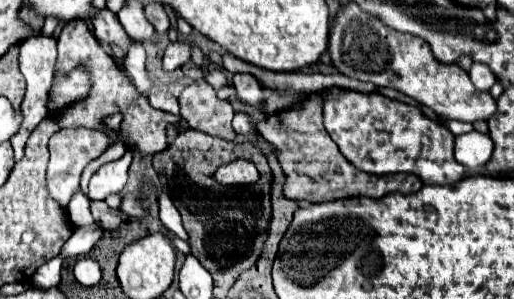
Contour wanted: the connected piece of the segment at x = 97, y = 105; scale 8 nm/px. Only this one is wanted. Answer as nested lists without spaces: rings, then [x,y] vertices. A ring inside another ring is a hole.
[[[75,19],[75,21],[69,21],[61,33],[59,33],[59,57],[57,57],[57,67],[55,67],[55,77],[63,77],[67,73],[71,73],[73,69],[77,69],[79,65],[83,65],[83,69],[87,71],[89,75],[89,81],[91,81],[91,89],[89,89],[89,95],[83,99],[83,101],[75,101],[73,105],[67,105],[61,113],[55,113],[53,119],[57,121],[57,125],[63,129],[63,127],[87,127],[87,129],[99,129],[99,131],[105,131],[111,139],[111,143],[117,141],[117,137],[121,135],[123,143],[127,147],[131,147],[133,151],[139,151],[141,155],[155,155],[163,149],[167,149],[167,137],[165,137],[165,127],[169,123],[173,123],[177,129],[179,129],[179,117],[167,113],[167,111],[161,111],[161,109],[155,109],[149,105],[147,97],[141,97],[135,89],[135,85],[131,83],[129,75],[123,73],[123,69],[119,69],[119,65],[115,65],[115,59],[111,59],[111,55],[101,47],[97,45],[89,25],[83,21],[83,19]],[[115,113],[121,113],[123,115],[123,121],[121,121],[121,127],[119,131],[107,127],[103,123],[103,119],[115,115]]]

